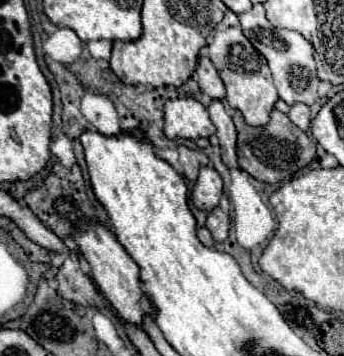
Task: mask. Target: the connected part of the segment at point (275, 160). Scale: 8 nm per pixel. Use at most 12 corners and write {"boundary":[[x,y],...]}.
{"boundary":[[275,109],[267,127],[233,111],[239,167],[263,183],[293,177],[315,141]]}

